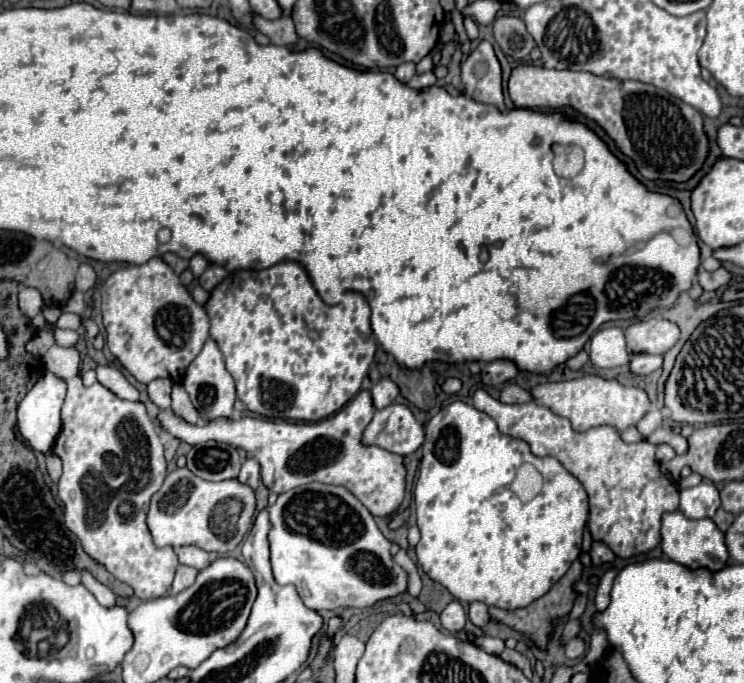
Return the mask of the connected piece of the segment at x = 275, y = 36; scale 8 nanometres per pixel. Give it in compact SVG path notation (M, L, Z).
M254 14L254 26L262 34L266 34L272 44L292 46L298 40L298 34L296 34L296 28L294 28L294 22L290 16L282 16L278 20L264 20Z

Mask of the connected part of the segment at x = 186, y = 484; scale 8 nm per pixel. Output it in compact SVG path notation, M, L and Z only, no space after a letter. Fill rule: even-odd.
M174 468L172 472L168 472L162 488L152 496L150 500L150 510L148 510L148 518L146 524L150 528L152 540L158 548L162 546L172 546L172 548L180 548L180 546L188 546L194 544L206 552L212 554L224 554L234 550L242 538L246 536L246 532L250 530L250 522L252 522L252 514L256 510L256 498L254 498L254 490L238 480L224 480L224 482L206 482L202 478L198 478L196 474L192 474L188 468ZM226 498L236 498L242 502L242 512L238 518L238 526L236 526L236 534L230 540L220 540L212 534L210 526L208 526L208 518L210 512L214 510L214 506Z

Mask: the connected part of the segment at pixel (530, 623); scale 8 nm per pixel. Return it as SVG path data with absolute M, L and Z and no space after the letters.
M576 560L576 562L570 566L570 570L568 570L552 588L550 588L542 598L534 600L530 606L526 606L526 608L516 608L516 610L510 610L510 612L490 606L488 612L490 612L492 618L496 618L496 620L500 620L500 622L504 622L504 624L508 624L508 626L514 628L516 632L522 632L522 634L526 634L526 636L532 636L538 646L546 646L546 636L552 632L552 620L558 618L558 616L566 616L566 614L572 610L572 604L574 604L574 598L576 598L576 592L572 590L572 584L580 578L580 572L582 572L582 564Z

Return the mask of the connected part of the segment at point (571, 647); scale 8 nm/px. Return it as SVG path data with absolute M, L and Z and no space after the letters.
M572 638L566 646L566 656L568 658L572 658L572 660L576 660L576 658L580 658L584 652L586 652L586 648L584 648L584 642L580 640L580 638Z

